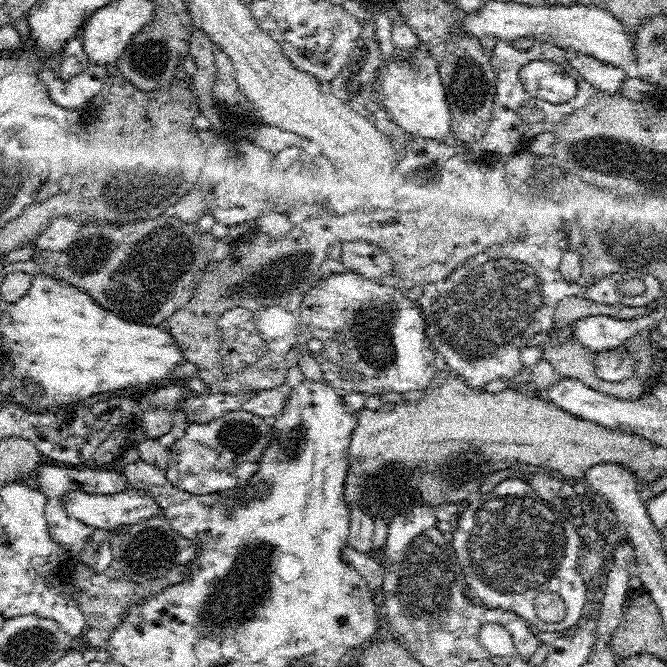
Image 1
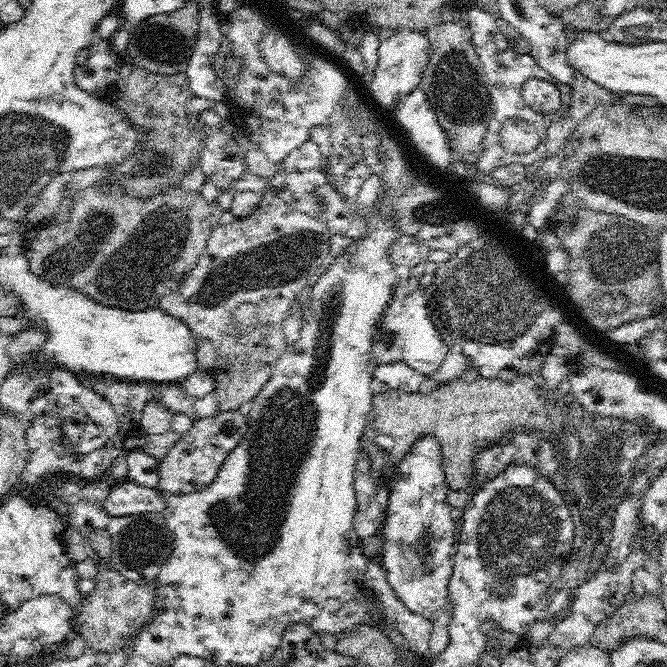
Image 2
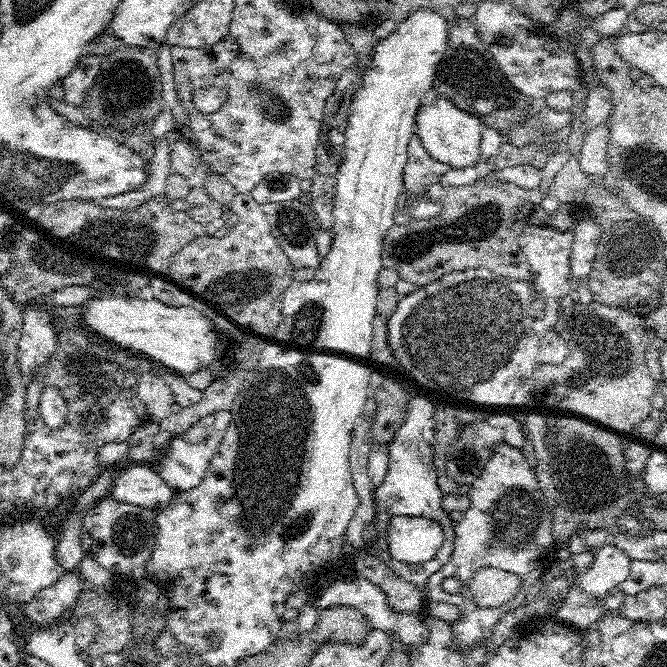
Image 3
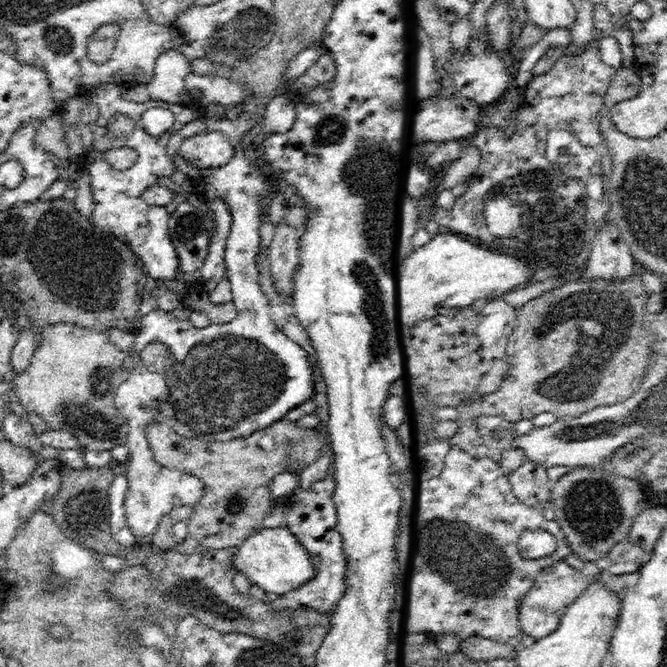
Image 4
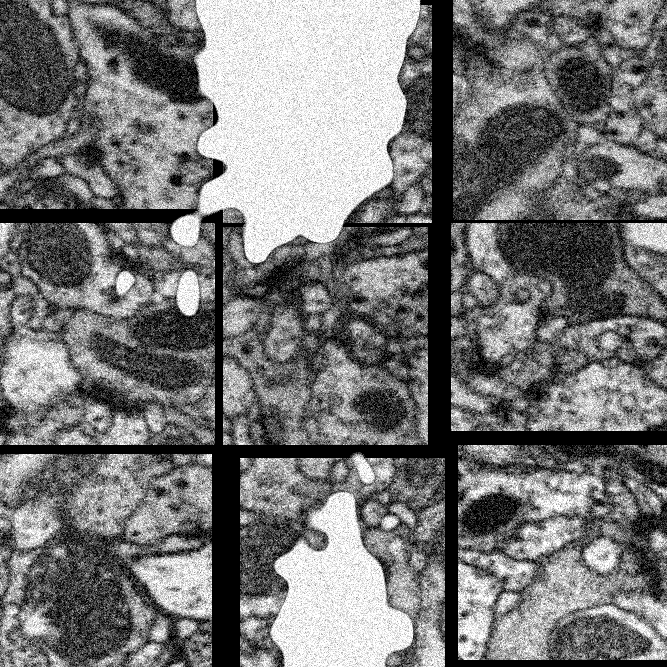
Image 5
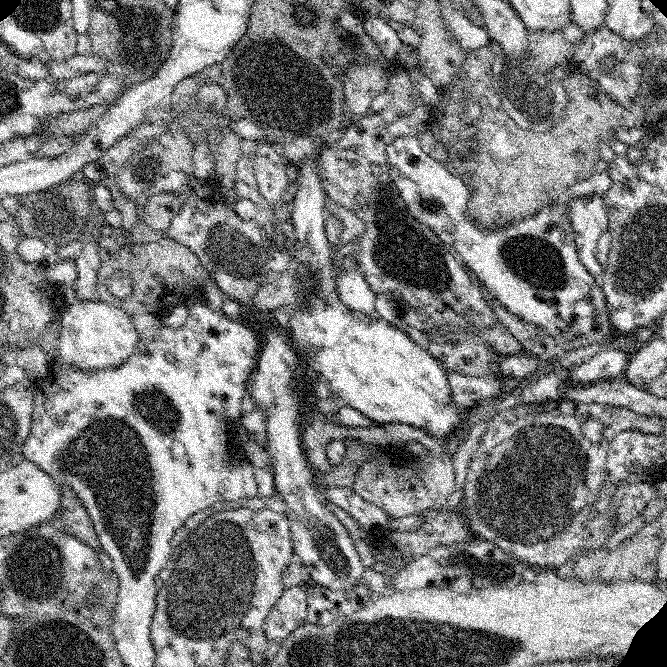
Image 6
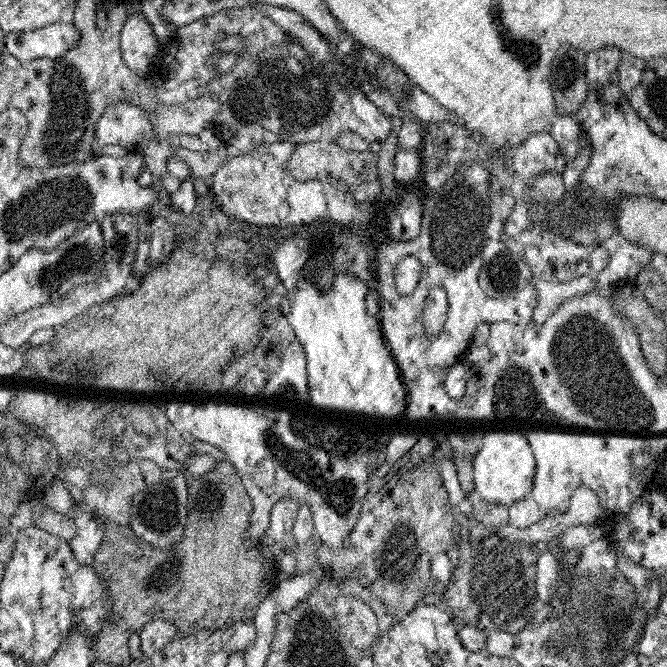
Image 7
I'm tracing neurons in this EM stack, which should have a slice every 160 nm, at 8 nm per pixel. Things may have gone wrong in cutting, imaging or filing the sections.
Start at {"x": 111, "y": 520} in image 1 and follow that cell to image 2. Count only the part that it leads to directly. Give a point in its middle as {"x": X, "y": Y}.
{"x": 127, "y": 499}

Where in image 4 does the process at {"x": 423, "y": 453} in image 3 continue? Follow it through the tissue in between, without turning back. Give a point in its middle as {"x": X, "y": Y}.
{"x": 231, "y": 379}

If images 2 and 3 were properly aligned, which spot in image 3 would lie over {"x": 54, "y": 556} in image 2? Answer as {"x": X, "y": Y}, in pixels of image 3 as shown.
{"x": 54, "y": 550}

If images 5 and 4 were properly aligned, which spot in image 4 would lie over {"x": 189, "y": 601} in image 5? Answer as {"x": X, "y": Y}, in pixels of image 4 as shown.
{"x": 435, "y": 259}

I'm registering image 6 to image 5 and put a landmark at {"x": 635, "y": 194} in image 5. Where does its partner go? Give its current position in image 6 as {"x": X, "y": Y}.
{"x": 345, "y": 537}

